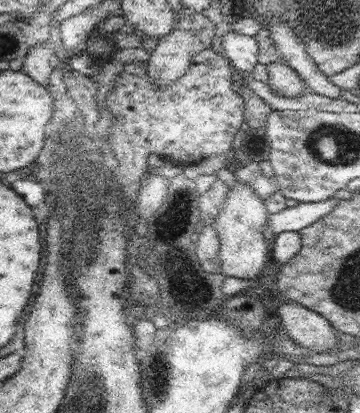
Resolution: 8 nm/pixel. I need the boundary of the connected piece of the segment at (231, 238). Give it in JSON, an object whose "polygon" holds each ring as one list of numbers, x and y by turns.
{"polygon":[[236,180,234,188,229,188,224,206,213,224,220,240,222,274,246,280,254,279,261,274,271,262,270,245,266,243,263,234,268,222,269,212,264,200,248,184]]}

